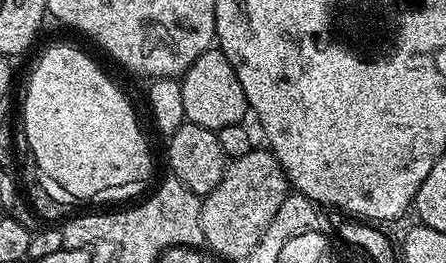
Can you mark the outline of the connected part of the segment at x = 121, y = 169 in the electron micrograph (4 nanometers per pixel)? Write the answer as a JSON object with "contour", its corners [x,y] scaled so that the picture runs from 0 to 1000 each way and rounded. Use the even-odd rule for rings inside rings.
{"contour":[[[112,171],[78,240],[58,323],[58,373],[49,384],[49,490],[58,502],[61,544],[76,551],[78,605],[94,612],[92,669],[130,673],[132,696],[148,703],[157,734],[220,749],[253,719],[283,719],[332,684],[345,627],[336,551],[289,376],[188,190],[166,171]]]}

